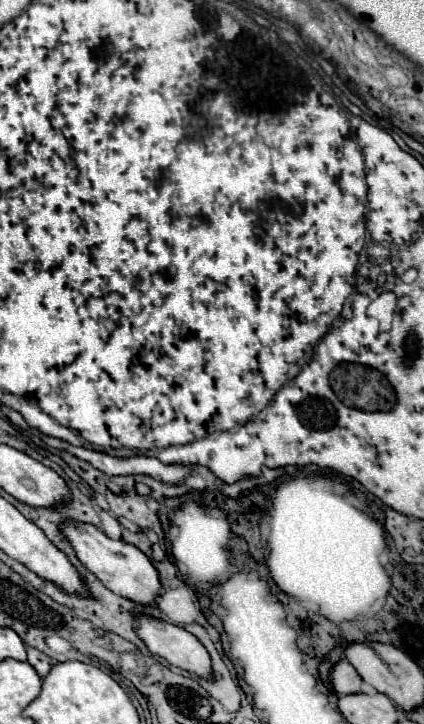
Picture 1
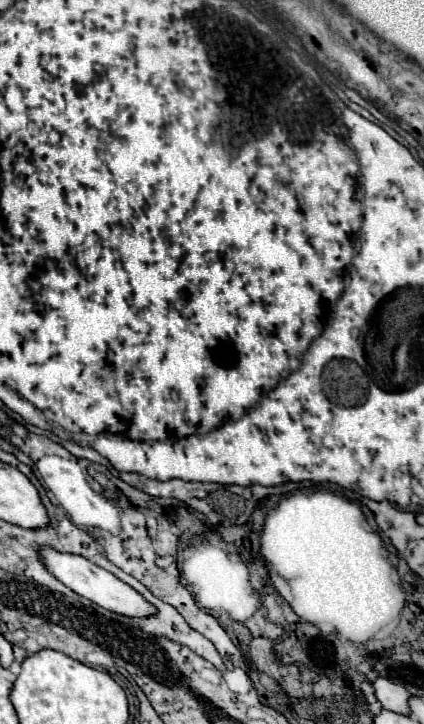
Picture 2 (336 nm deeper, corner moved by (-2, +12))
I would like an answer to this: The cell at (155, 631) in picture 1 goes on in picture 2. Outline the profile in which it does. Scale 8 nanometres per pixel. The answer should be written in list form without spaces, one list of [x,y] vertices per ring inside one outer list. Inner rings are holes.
[[[42,548],[42,558],[46,562],[46,568],[68,588],[72,588],[76,594],[92,600],[94,604],[120,614],[120,616],[128,616],[128,618],[146,618],[146,616],[154,616],[154,612],[158,612],[154,608],[154,604],[150,604],[142,594],[138,594],[132,586],[128,586],[126,582],[118,580],[112,572],[106,572],[104,568],[98,568],[96,564],[92,564],[90,560],[86,560],[84,556],[76,556],[76,554],[60,554],[56,550],[50,548]]]

